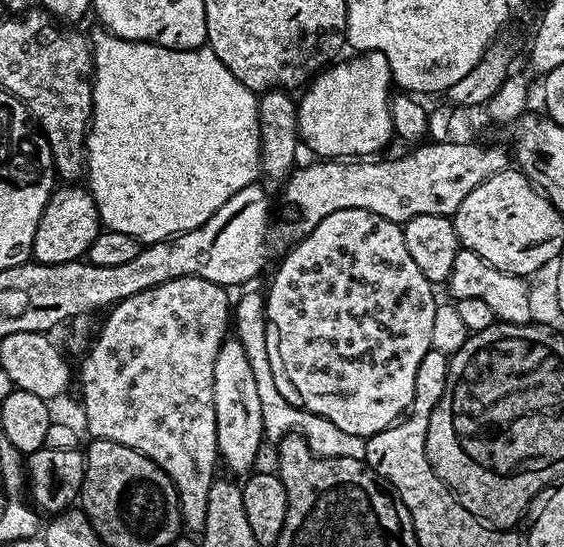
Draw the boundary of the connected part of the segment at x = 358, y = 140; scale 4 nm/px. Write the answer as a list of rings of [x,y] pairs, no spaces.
[[[377,50],[352,55],[353,58],[338,61],[326,67],[306,87],[303,98],[298,101],[297,128],[300,141],[313,150],[316,157],[325,160],[369,158],[394,139],[392,95],[393,81],[387,58]]]

